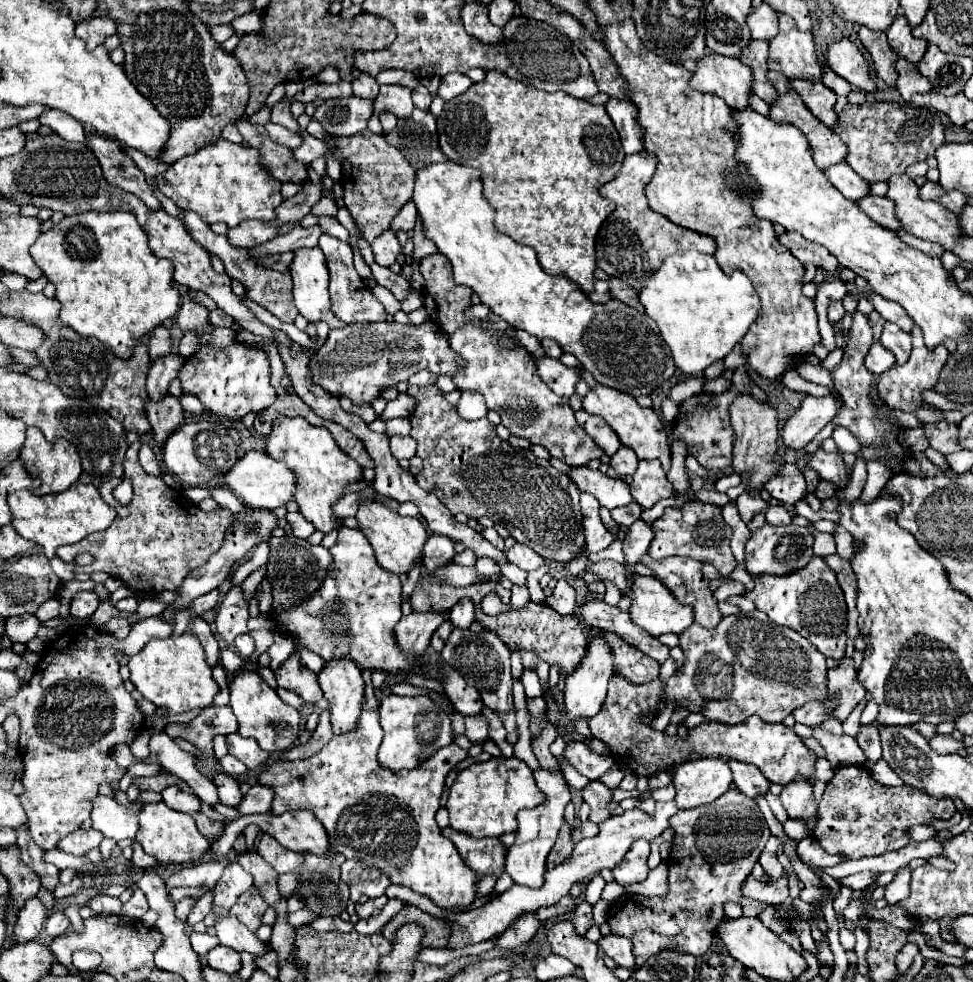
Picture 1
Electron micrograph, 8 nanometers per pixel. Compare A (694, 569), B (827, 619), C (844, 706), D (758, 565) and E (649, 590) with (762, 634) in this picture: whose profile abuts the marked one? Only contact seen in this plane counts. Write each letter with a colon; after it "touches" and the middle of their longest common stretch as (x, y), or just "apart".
A: touches (709, 628)
B: touches (793, 630)
C: touches (827, 683)
D: apart
E: touches (686, 629)

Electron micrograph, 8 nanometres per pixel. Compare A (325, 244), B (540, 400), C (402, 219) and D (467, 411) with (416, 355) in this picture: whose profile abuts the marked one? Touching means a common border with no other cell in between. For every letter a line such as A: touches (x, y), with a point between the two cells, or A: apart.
A: touches (365, 323)
B: touches (458, 354)
C: apart
D: apart

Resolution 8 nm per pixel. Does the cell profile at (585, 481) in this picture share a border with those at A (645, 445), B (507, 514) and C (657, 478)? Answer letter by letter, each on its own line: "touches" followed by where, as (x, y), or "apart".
A: apart
B: touches (574, 482)
C: touches (630, 491)

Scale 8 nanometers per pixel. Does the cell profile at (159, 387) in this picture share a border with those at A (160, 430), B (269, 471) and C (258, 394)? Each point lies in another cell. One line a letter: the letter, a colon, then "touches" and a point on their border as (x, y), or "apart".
A: touches (157, 400)
B: apart
C: touches (180, 368)

